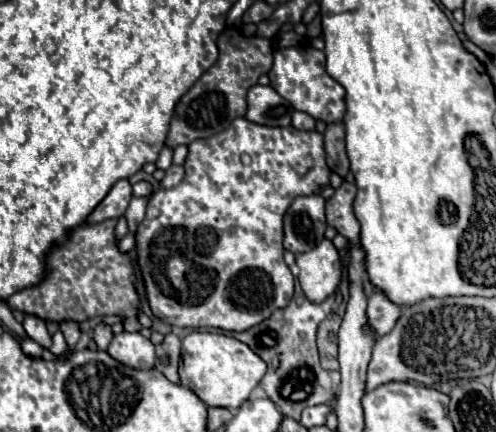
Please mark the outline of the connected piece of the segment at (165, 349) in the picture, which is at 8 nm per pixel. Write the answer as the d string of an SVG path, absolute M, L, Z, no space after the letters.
M167 334L165 340L157 346L155 368L167 376L169 382L179 384L179 356L181 356L181 340L175 334Z

